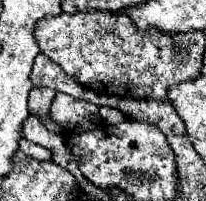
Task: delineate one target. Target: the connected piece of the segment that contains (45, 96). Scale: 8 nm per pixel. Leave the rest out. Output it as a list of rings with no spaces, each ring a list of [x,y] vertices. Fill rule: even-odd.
[[[33,87],[29,93],[28,107],[30,114],[40,117],[42,125],[44,125],[48,131],[52,131],[52,133],[56,133],[56,135],[62,135],[62,133],[60,133],[60,125],[56,125],[54,121],[48,121],[48,105],[52,103],[54,95],[56,95],[56,93],[50,88]]]

